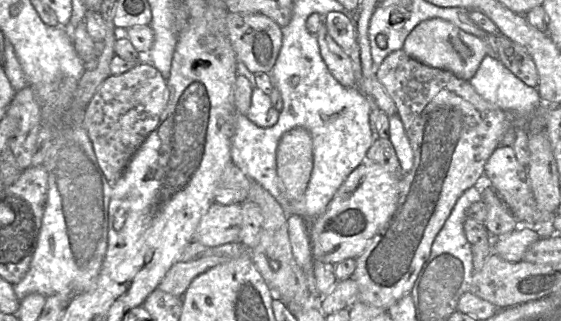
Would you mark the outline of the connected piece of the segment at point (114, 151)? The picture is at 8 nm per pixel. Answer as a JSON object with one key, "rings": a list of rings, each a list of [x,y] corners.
{"rings":[[[139,62],[126,73],[109,76],[86,106],[83,125],[98,164],[111,185],[121,177],[131,158],[157,127],[167,100],[166,79],[148,62]]]}

